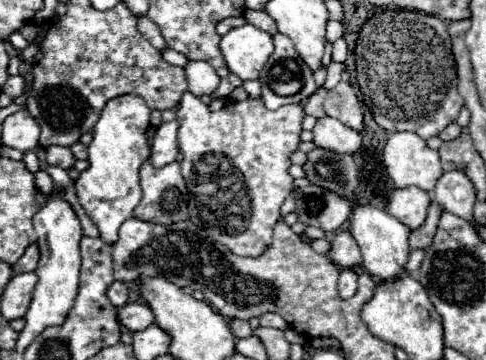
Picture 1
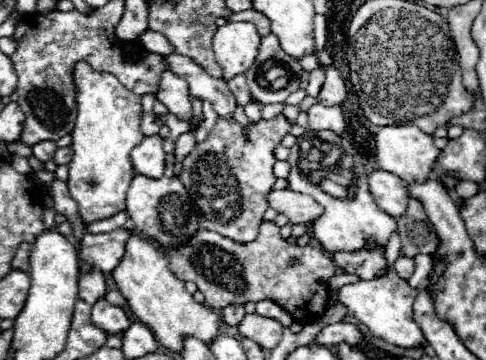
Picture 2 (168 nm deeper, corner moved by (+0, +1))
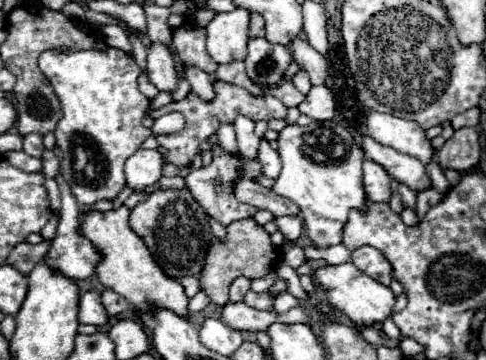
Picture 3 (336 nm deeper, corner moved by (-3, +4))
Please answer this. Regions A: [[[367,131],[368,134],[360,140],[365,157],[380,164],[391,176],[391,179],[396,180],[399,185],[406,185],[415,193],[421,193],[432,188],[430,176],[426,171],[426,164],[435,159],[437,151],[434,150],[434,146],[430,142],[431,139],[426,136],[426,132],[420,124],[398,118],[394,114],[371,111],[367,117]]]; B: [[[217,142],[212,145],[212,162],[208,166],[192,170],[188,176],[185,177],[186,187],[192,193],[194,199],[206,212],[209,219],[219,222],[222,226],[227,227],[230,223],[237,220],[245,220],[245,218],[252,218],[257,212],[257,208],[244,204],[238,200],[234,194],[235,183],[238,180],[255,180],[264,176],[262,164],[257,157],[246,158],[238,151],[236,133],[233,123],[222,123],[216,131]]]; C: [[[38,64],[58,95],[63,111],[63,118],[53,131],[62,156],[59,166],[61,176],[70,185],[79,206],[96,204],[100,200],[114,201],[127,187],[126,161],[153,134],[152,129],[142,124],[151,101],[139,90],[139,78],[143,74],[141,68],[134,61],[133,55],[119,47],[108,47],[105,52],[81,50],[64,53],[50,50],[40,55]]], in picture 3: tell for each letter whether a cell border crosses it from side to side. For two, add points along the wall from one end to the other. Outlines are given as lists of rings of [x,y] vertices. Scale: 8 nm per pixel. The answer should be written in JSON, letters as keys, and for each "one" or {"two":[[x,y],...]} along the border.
{"A":{"two":[[367,134],[383,146],[388,146],[403,154],[417,157],[425,165]]},"B":{"two":[[216,143],[219,143],[230,152],[238,153]]},"C":"one"}

